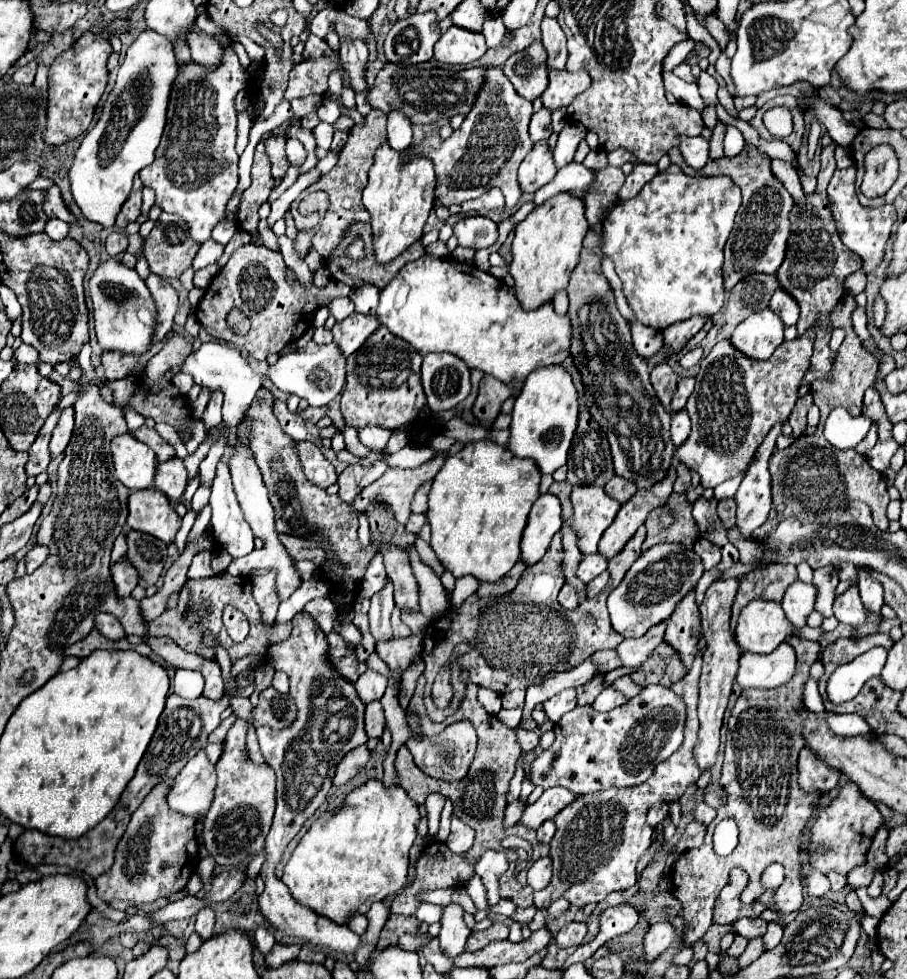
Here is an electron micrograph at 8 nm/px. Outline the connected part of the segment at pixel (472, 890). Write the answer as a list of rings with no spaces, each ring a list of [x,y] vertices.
[[[473,875],[473,877],[469,879],[469,883],[467,883],[467,893],[469,893],[469,897],[473,899],[473,903],[477,905],[477,909],[489,909],[487,899],[485,899],[485,891],[483,891],[483,883],[481,883],[481,879],[479,879],[477,875]]]

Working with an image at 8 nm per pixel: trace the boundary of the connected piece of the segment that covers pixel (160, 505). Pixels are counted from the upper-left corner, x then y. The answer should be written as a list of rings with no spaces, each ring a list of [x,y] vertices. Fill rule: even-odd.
[[[151,487],[143,491],[133,491],[129,495],[127,525],[133,531],[153,535],[169,545],[173,543],[181,527],[181,517],[175,513],[169,499],[165,499],[161,491],[155,491]]]

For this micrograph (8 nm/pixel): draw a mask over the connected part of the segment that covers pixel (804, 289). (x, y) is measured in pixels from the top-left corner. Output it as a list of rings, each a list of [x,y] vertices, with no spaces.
[[[835,143],[825,147],[821,153],[821,171],[817,175],[815,193],[795,201],[795,207],[791,211],[791,235],[787,239],[787,255],[785,255],[783,265],[775,273],[779,287],[791,293],[791,297],[799,303],[801,315],[797,321],[797,337],[801,337],[809,327],[815,327],[811,365],[801,385],[811,385],[817,379],[831,377],[831,369],[833,369],[837,353],[829,349],[829,339],[831,339],[829,317],[831,317],[831,311],[835,309],[835,303],[839,303],[839,299],[845,297],[845,287],[843,287],[845,277],[859,271],[863,265],[863,259],[859,259],[859,255],[855,255],[853,251],[847,251],[837,231],[833,229],[833,217],[829,211],[829,201],[827,201],[827,185],[833,177],[833,171],[837,169],[833,151],[835,151]]]

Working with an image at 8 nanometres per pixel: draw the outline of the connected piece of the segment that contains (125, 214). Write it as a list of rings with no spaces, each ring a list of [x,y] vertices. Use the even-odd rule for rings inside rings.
[[[131,191],[131,195],[129,195],[129,199],[125,201],[121,213],[117,215],[115,225],[117,225],[119,229],[125,229],[125,225],[131,223],[131,221],[137,221],[139,215],[141,215],[141,191]]]

